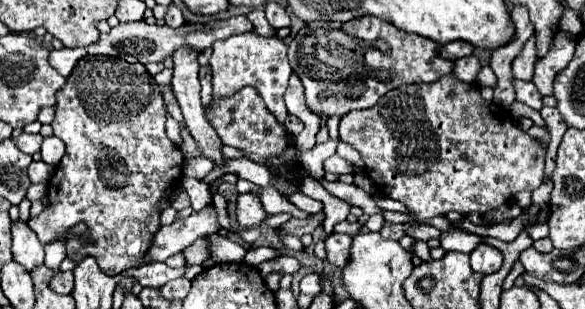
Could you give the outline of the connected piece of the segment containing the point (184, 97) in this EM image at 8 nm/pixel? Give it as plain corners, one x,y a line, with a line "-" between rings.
179,48
179,52
175,52
173,56
175,60
175,68
173,68
173,80
171,80
171,86
173,86
173,92
179,100
179,106
181,106
181,112
185,116
185,124
191,132
191,136
195,138
199,150
201,150
201,156
207,156
215,166
223,166
225,164
225,154
221,152
223,150
223,142
219,140
219,136
215,134
215,128
211,128
207,116
205,116
205,110
201,106
201,98
199,98
199,62
197,62
197,52
191,52
191,48

